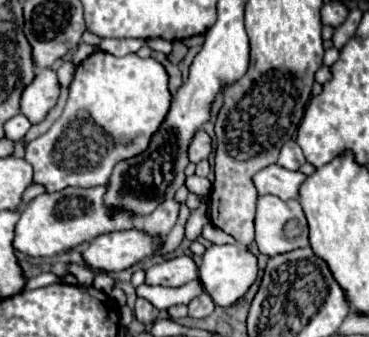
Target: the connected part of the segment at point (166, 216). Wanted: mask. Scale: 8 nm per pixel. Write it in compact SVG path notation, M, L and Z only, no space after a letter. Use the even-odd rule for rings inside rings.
M176 199L164 201L160 203L160 207L156 207L156 211L152 211L152 215L146 215L144 219L136 219L136 227L150 235L168 235L176 223L178 209L180 203Z

